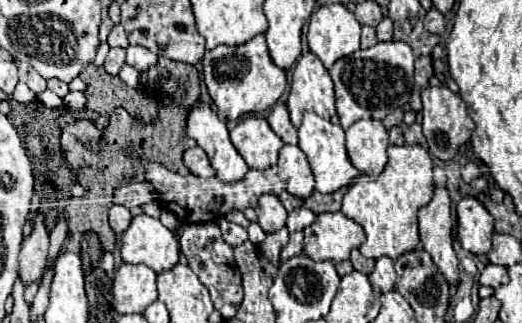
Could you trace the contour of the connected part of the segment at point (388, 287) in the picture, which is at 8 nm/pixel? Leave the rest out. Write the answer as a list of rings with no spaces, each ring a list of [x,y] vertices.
[[[380,257],[376,259],[376,267],[374,271],[368,275],[370,283],[376,291],[392,291],[394,283],[396,283],[396,271],[394,271],[394,263],[390,257]]]

